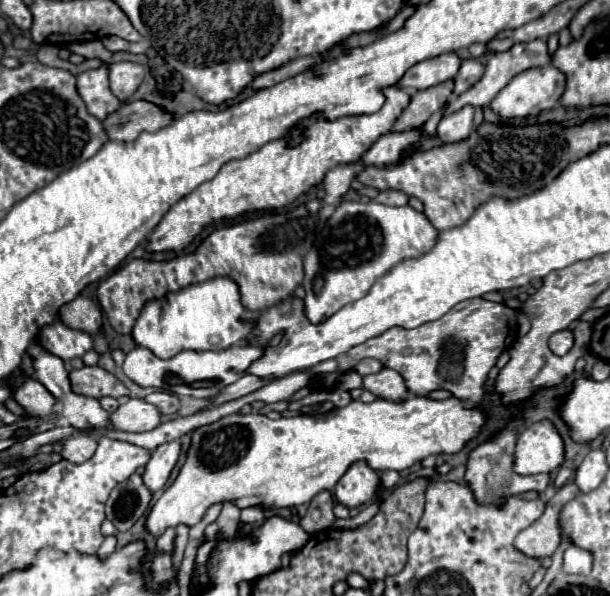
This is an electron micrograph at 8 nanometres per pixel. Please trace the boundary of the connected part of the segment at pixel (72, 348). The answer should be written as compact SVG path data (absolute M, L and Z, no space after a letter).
M59 319L41 329L37 341L53 355L69 361L73 357L83 357L89 349L93 349L93 337L85 331L71 329Z

